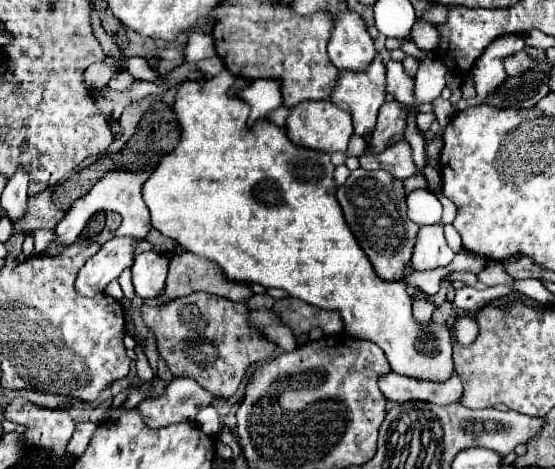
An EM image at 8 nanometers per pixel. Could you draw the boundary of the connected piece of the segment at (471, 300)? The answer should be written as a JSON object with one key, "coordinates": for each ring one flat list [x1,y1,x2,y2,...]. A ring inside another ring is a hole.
{"coordinates":[[461,287,455,291,457,297,453,299,453,305,457,309,465,309,465,311,475,311,475,309,481,309,483,305,487,305,491,299,495,297,501,297,501,295,507,295,511,293,511,287,487,287,485,291,477,291,473,287]]}

